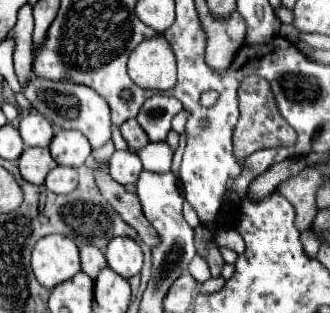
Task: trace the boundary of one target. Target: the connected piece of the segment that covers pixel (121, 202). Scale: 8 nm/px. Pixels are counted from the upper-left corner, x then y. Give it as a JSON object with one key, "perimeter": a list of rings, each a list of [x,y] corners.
{"perimeter":[[[93,165],[93,169],[95,169],[97,185],[103,191],[103,197],[107,199],[107,203],[111,203],[111,207],[121,215],[121,219],[125,219],[125,223],[129,223],[137,231],[137,235],[141,237],[141,241],[145,245],[153,247],[157,243],[157,235],[155,235],[155,229],[151,227],[151,223],[147,223],[147,219],[143,217],[137,195],[127,193],[123,185],[115,183],[107,175],[107,165],[103,169],[97,169],[97,165]]]}

